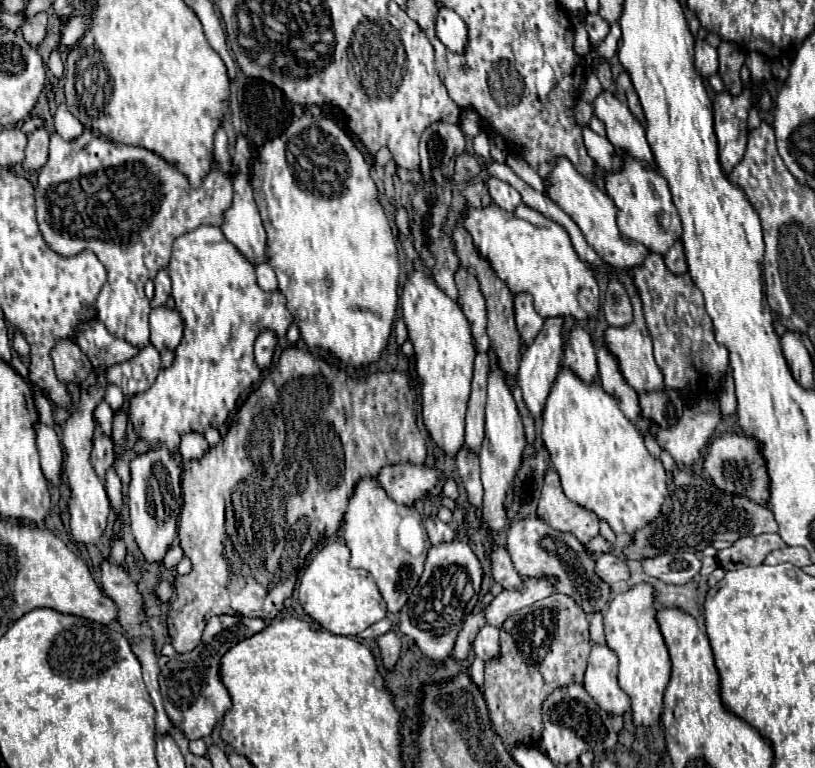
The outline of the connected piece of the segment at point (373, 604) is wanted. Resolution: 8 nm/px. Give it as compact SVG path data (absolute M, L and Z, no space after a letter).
M331 542L313 556L299 582L299 602L303 610L325 630L341 636L355 636L387 614L385 600L371 574L361 568L351 568L349 558L351 552L345 544Z

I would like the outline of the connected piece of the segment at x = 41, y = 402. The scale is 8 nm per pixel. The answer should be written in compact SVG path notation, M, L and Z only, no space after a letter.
M44 394L35 396L34 400L39 416L39 422L48 426L54 426L51 401Z

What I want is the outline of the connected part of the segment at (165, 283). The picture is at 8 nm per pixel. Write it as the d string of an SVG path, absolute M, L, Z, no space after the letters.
M161 270L161 272L155 276L153 284L155 284L155 298L151 300L151 306L157 308L157 306L163 306L163 304L167 302L167 298L171 296L171 280L169 280L167 270Z

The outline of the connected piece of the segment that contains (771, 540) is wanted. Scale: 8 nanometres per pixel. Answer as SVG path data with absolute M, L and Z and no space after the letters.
M759 534L759 536L743 536L735 540L729 548L717 552L719 568L733 570L739 564L757 566L763 564L765 556L777 548L785 548L787 544L779 534Z

